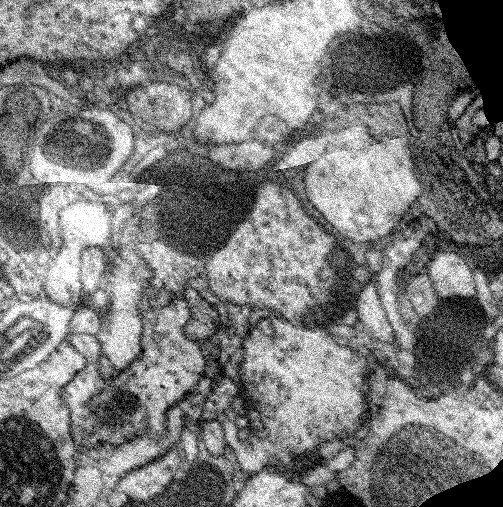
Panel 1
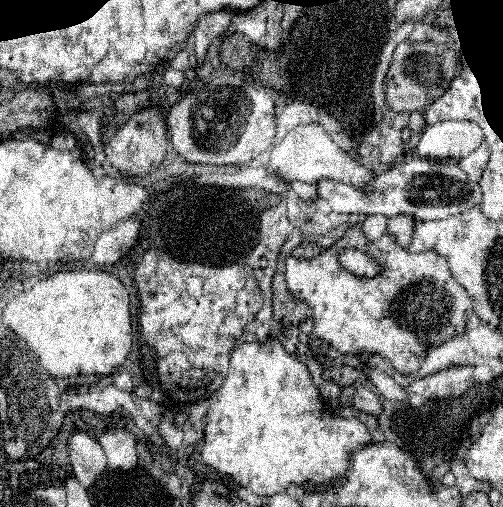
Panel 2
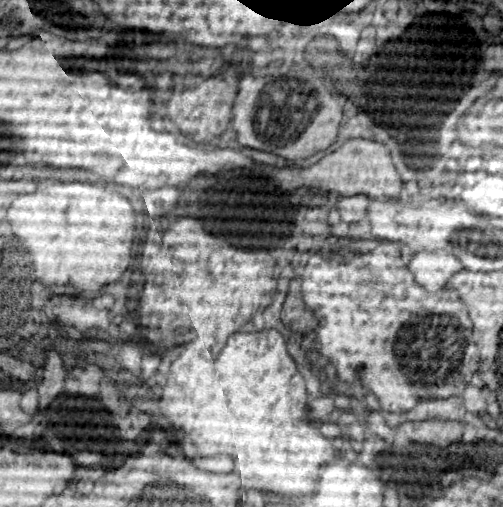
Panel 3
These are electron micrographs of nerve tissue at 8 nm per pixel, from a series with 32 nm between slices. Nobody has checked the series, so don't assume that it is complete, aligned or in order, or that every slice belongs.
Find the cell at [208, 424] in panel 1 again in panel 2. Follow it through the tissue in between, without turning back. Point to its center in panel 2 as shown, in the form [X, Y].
[365, 400]

